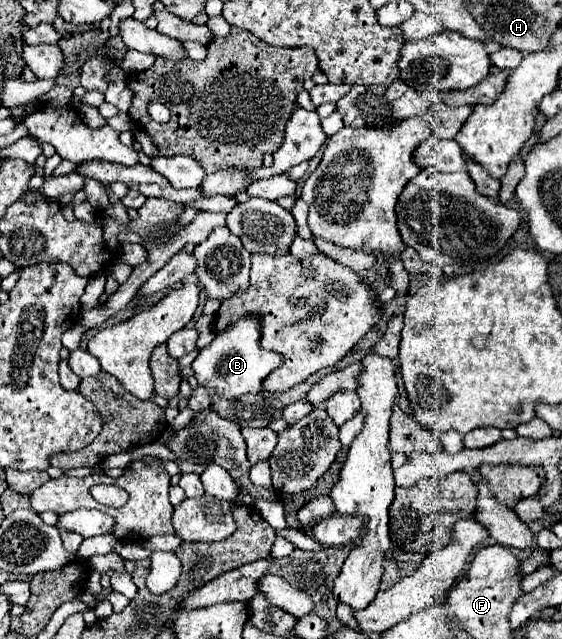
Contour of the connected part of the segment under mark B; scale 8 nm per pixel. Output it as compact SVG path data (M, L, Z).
M241 318L231 330L217 334L215 340L199 352L191 368L201 386L213 390L219 398L237 400L243 394L259 394L263 378L279 368L281 362L279 354L267 352L259 346L259 322L255 322L255 318Z

